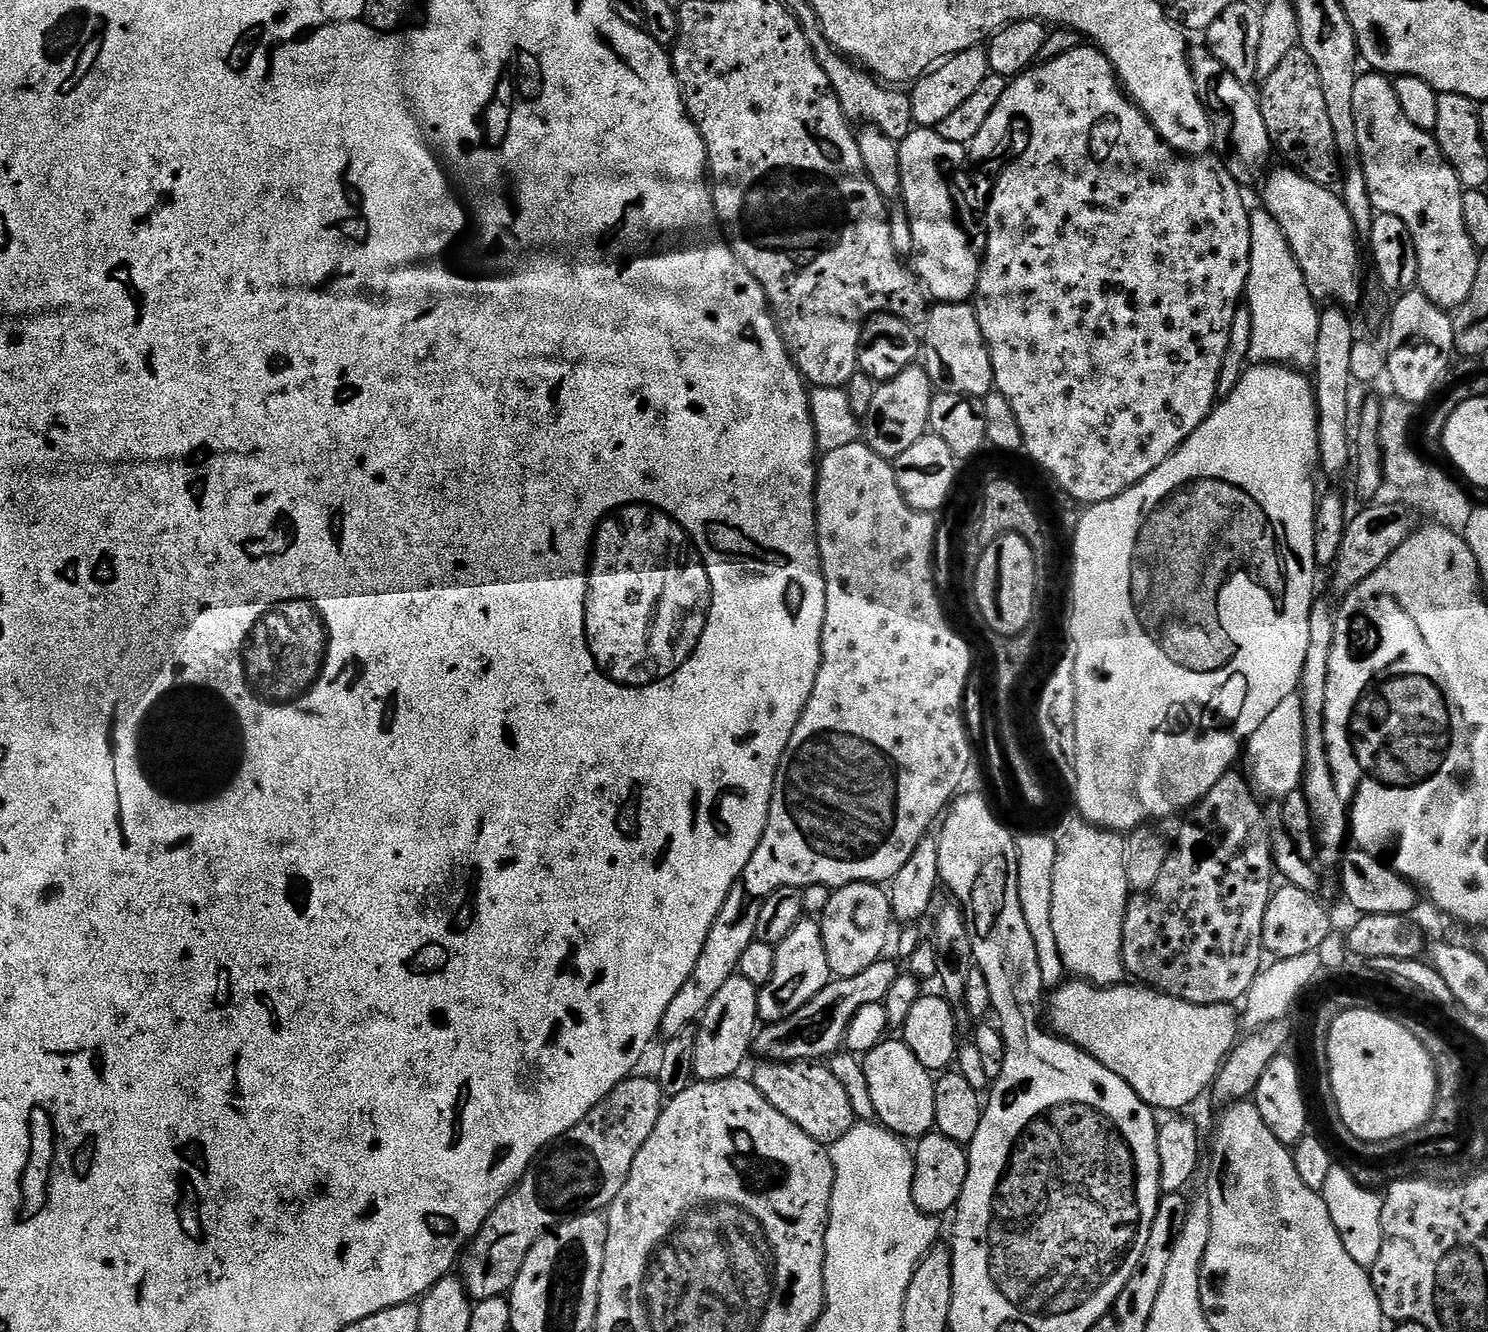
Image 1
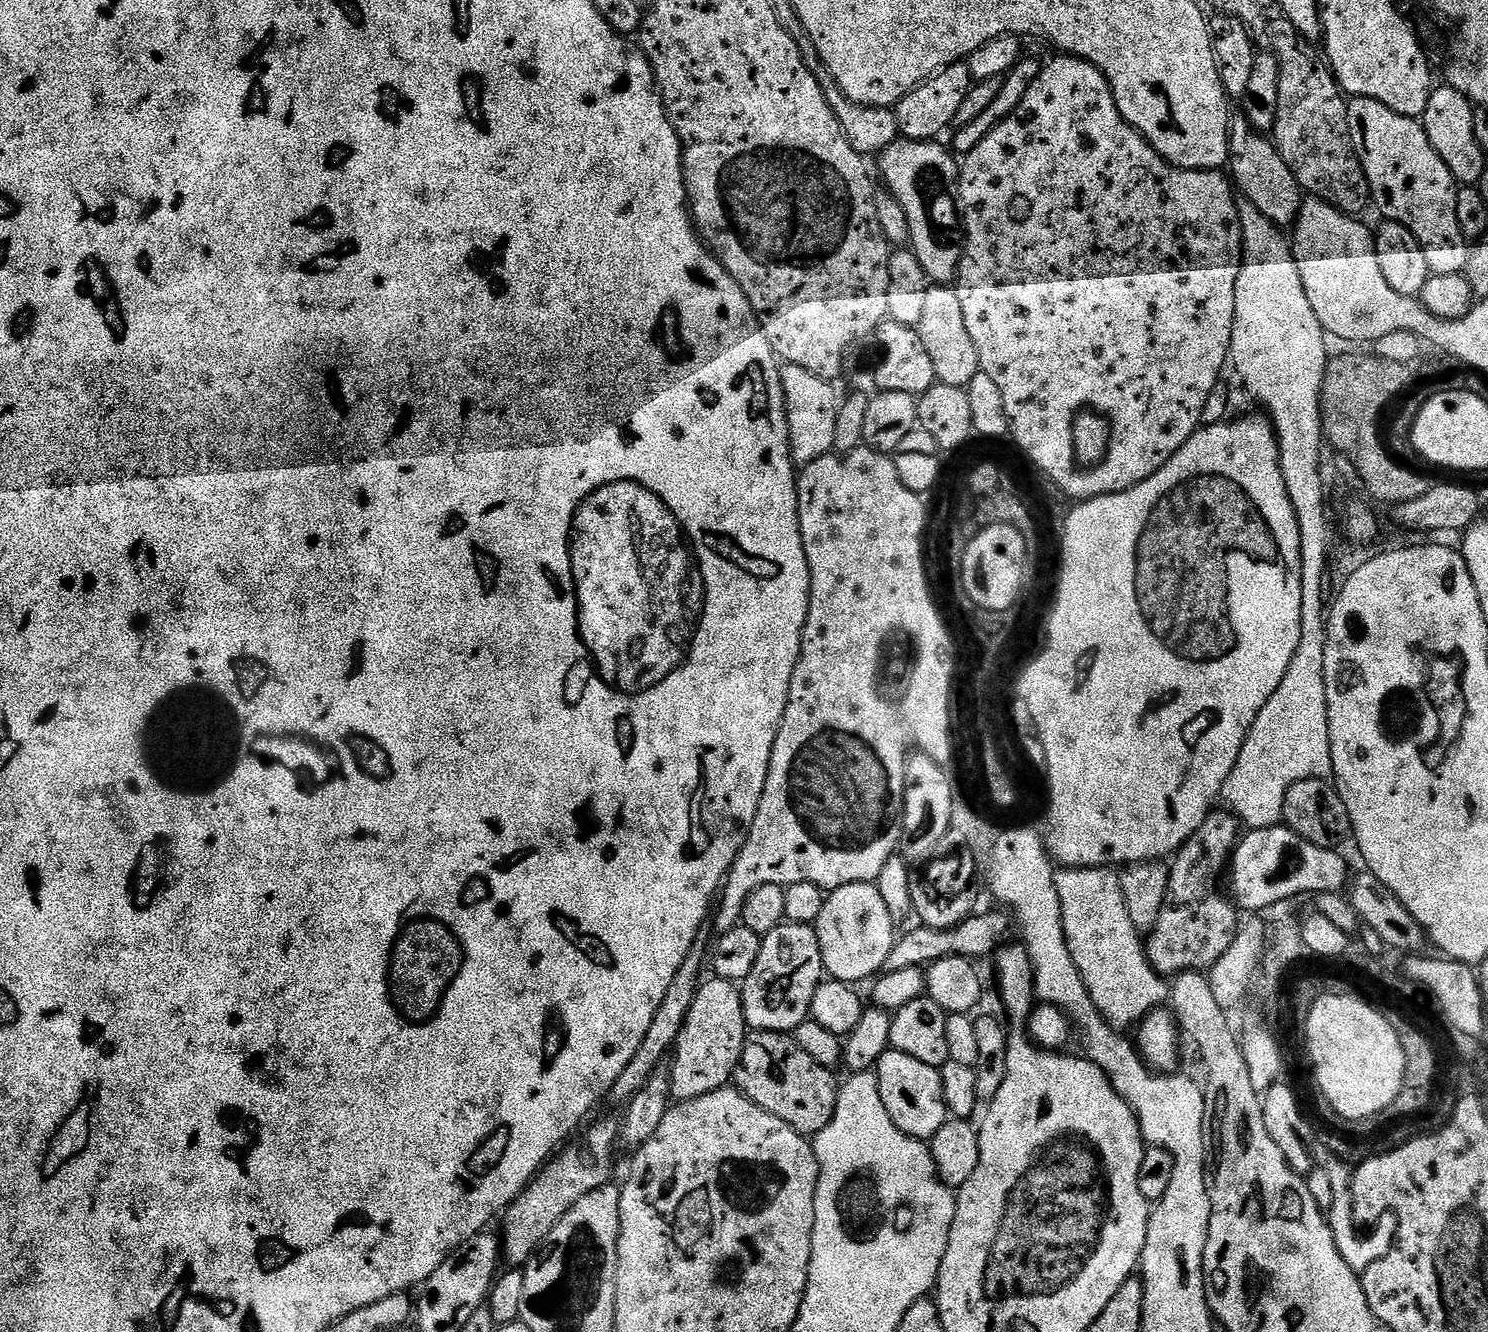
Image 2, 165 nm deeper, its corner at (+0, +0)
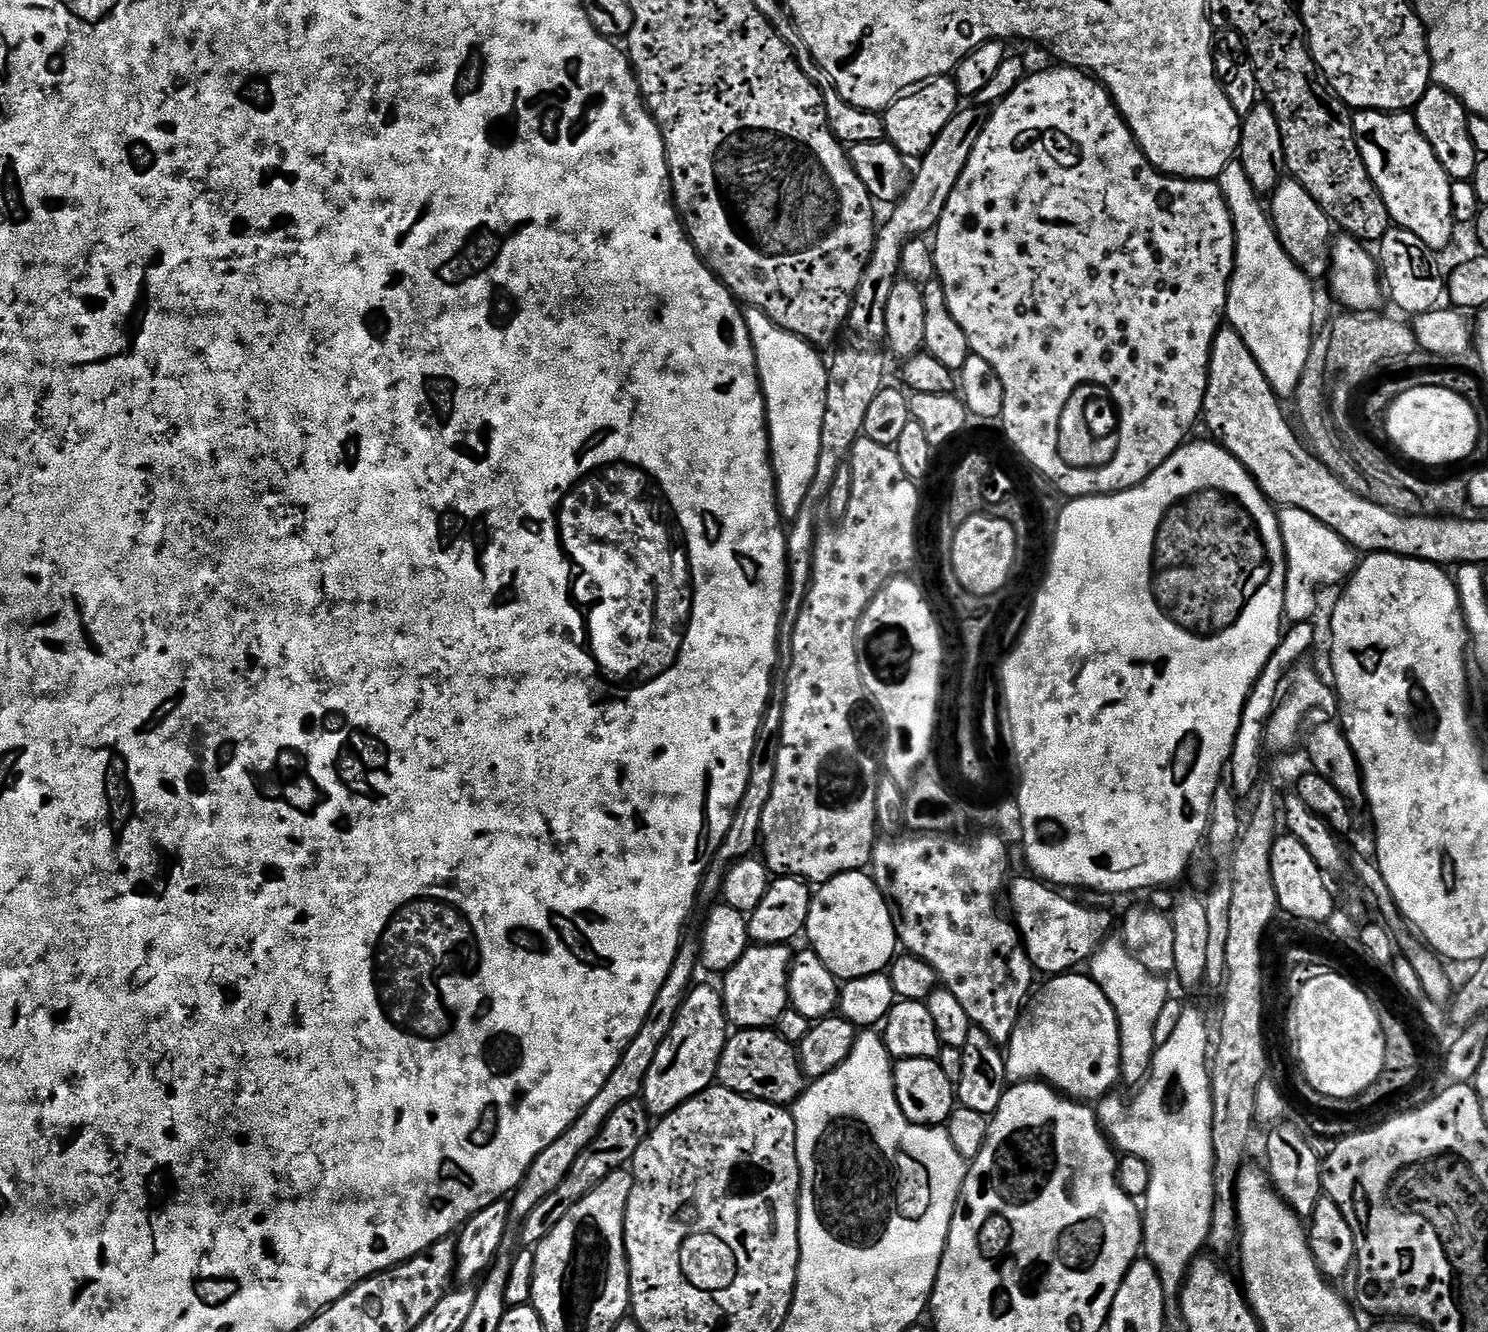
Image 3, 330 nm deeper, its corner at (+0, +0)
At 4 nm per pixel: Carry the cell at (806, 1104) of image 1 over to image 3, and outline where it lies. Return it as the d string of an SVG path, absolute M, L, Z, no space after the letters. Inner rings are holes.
M741 1028L729 1035L718 1062L716 1080L719 1087L729 1088L753 1100L765 1100L771 1104L791 1106L800 1098L806 1087L806 1077L800 1067L797 1049L768 1028Z

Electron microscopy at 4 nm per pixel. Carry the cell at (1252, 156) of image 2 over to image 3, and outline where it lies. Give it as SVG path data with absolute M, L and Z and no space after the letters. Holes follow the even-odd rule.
M1285 178L1271 193L1270 215L1286 254L1290 254L1295 264L1310 278L1327 277L1332 258L1334 225L1322 206L1318 206L1318 202L1314 202L1314 198L1310 198L1310 194L1306 194L1304 187L1296 180Z

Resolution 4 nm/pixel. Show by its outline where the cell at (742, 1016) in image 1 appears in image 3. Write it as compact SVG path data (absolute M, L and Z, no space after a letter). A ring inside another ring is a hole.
M697 983L689 991L684 1005L668 1037L658 1046L654 1066L646 1074L642 1103L653 1117L663 1118L674 1112L679 1104L713 1087L718 1062L730 1035L728 1015L724 1012L724 997L708 984Z

